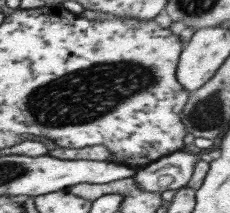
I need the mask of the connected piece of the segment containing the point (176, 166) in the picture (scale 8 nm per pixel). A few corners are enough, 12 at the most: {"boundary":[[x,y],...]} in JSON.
{"boundary":[[184,149],[137,169],[148,192],[179,190],[192,177],[198,154]]}

